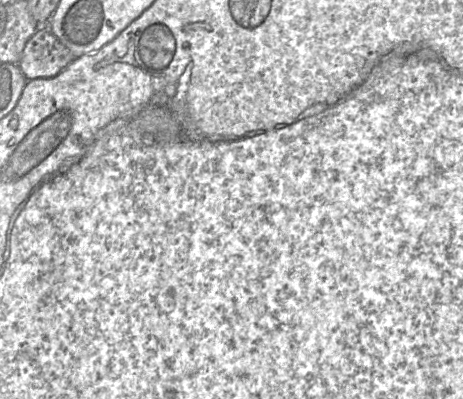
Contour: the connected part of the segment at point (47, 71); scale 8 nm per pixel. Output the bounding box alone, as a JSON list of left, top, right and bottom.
[18,25,74,80]

